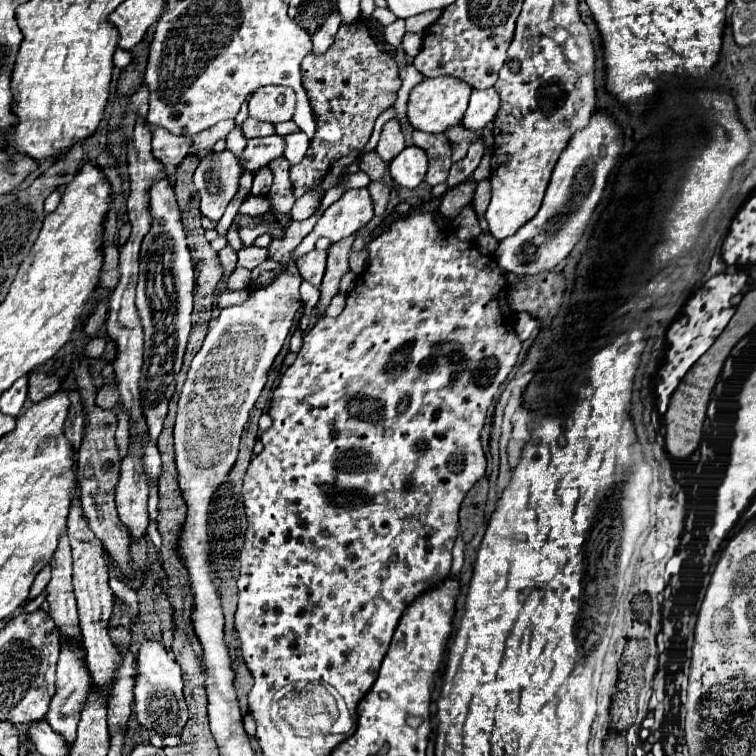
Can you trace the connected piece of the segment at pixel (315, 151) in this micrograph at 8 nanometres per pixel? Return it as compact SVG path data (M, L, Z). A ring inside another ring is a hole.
M357 25L339 27L333 47L319 57L307 55L301 63L301 71L305 89L309 91L317 113L317 133L313 137L309 157L291 167L291 183L297 197L309 189L327 191L335 185L345 167L351 165L367 145L375 119L393 105L401 85L393 57L383 53L371 35ZM337 69L345 69L343 75L337 77Z

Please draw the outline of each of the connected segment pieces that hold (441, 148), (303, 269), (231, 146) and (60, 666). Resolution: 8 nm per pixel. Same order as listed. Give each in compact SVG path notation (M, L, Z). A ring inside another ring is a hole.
M413 129L413 143L427 151L429 157L429 171L425 183L435 187L447 179L451 167L451 147L443 133L425 133Z
M313 249L311 253L303 255L297 261L297 267L299 267L301 277L307 283L311 283L313 287L319 287L321 285L321 279L323 279L323 273L325 273L325 257L327 257L327 251Z
M236 126L226 138L226 147L230 150L238 161L240 161L241 155L247 146L247 140L242 134L241 128Z
M81 637L61 639L61 653L59 653L59 663L57 663L57 693L53 695L49 713L45 717L47 723L69 741L69 745L75 741L79 715L81 715L81 709L83 709L83 705L89 697L89 691L91 691L91 677L85 667L83 647L79 647L79 645L83 645Z

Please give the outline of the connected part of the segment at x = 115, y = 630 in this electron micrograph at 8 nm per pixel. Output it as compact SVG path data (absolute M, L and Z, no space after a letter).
M107 627L107 631L109 631L109 637L111 637L111 641L113 641L113 645L119 649L119 651L125 651L127 647L129 647L129 643L131 643L131 631L127 631L127 629L121 629L121 627Z

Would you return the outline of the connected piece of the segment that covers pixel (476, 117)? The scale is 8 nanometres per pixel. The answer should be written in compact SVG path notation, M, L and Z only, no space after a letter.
M495 87L473 89L471 99L469 99L469 107L467 107L461 123L467 129L483 129L487 123L491 123L495 119L499 105L501 105L501 99L497 97Z

